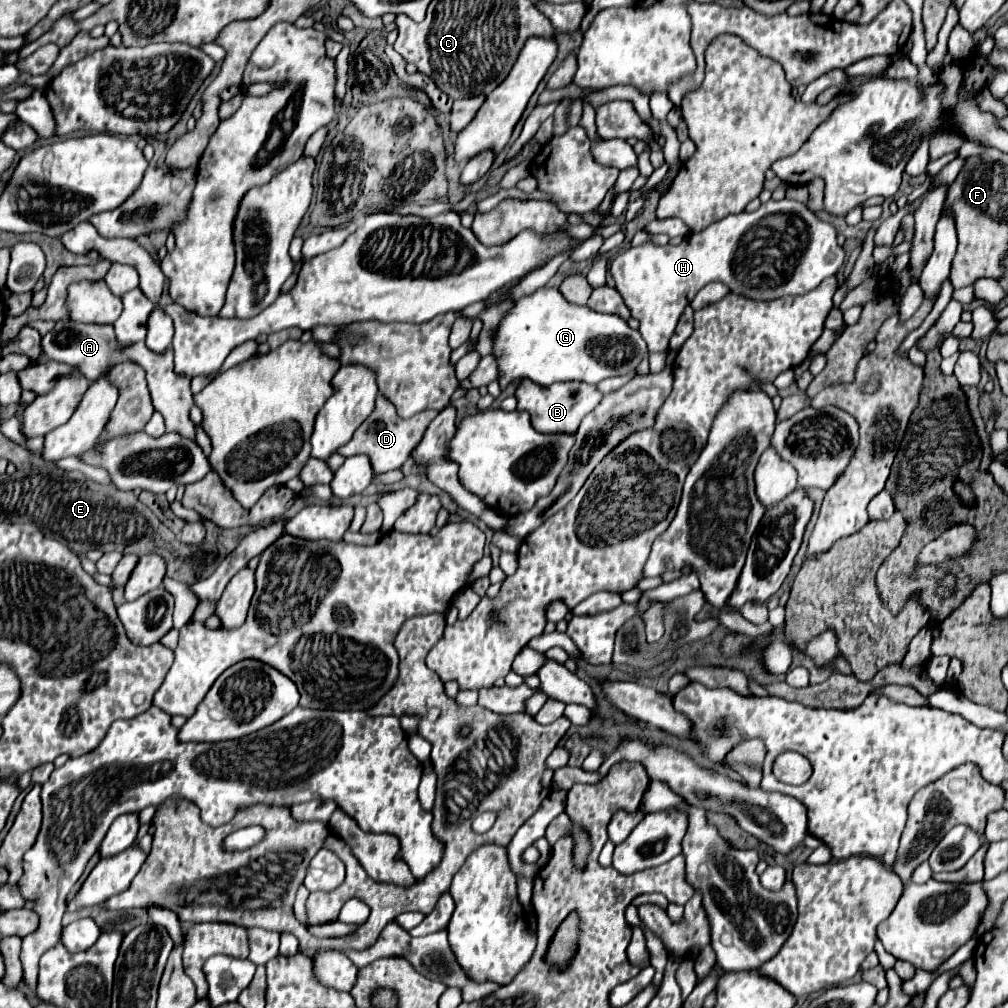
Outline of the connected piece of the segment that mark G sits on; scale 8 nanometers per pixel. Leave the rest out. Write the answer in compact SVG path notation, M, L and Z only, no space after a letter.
M548 286L514 300L514 306L502 316L494 330L492 346L502 390L510 382L524 378L540 386L566 380L598 384L604 378L632 372L646 352L648 348L640 332L632 330L622 318L570 304L560 290Z

